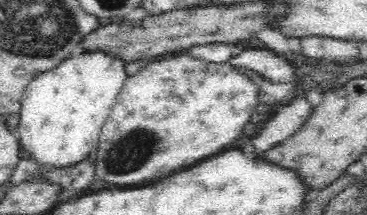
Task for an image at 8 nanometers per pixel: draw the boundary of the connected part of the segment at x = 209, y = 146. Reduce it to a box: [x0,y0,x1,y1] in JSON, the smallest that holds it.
[95,50,261,185]

